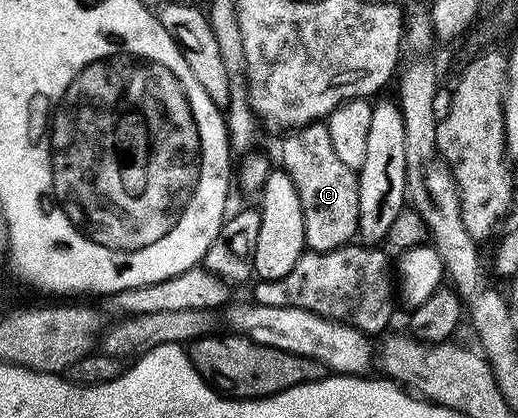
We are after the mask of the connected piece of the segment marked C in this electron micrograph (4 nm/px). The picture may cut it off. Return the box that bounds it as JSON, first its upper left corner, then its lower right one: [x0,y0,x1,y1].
[281,121,360,252]

